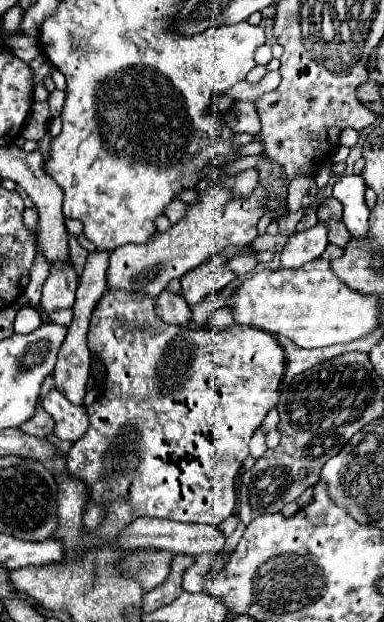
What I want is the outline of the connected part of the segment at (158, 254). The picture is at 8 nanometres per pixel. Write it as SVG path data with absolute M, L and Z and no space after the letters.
M211 185L209 189L199 193L199 199L201 199L199 205L189 205L187 215L177 225L171 225L171 229L167 233L157 231L157 237L153 237L153 241L149 241L149 245L117 247L111 253L111 261L109 261L109 269L107 269L107 289L109 291L123 289L129 293L145 293L147 297L157 297L171 279L183 277L185 273L189 273L191 269L201 265L207 257L215 255L219 249L229 247L229 245L243 247L255 239L255 227L263 215L263 211L259 207L261 201L265 199L263 189L255 189L253 197L247 197L245 201L237 201L235 197L229 197L229 193L225 193L225 189L217 189L217 185Z

